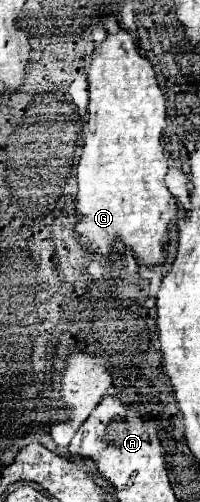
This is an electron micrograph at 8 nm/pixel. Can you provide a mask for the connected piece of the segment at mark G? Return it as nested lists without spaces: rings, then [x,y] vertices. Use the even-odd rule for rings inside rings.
[[[120,26],[116,34],[106,34],[98,54],[92,52],[88,68],[88,136],[84,138],[84,154],[78,164],[78,196],[76,212],[82,222],[76,224],[80,242],[90,252],[106,254],[114,246],[116,236],[134,252],[142,264],[160,264],[164,258],[164,244],[172,220],[176,218],[176,206],[170,190],[164,184],[168,170],[168,152],[162,146],[166,128],[164,96],[160,92],[154,66],[150,58],[136,44],[132,34]]]

